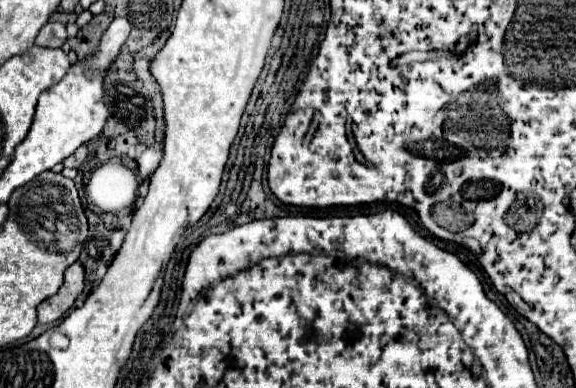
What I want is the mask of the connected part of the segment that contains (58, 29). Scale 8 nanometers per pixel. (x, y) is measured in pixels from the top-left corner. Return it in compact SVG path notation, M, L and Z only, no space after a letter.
M49 21L41 27L37 39L35 39L35 45L39 47L49 47L49 49L57 49L61 47L63 43L67 41L67 31L65 31L65 25L63 23L57 23L57 21Z

